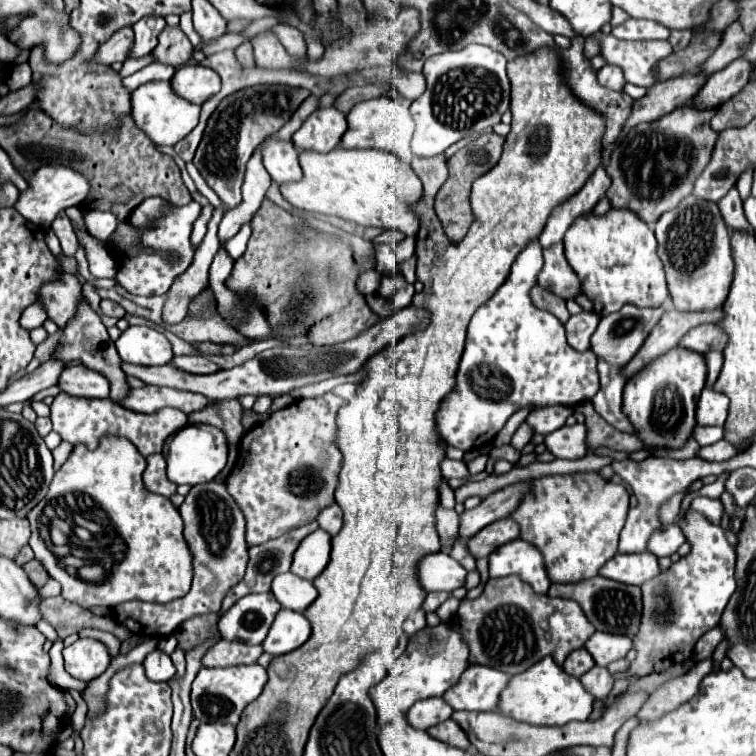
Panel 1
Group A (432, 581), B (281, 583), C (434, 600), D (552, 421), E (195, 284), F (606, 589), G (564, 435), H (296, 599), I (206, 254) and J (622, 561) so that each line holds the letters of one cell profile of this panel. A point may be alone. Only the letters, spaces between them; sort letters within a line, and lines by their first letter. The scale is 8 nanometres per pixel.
A
B H
C
D
E I
F
G
J

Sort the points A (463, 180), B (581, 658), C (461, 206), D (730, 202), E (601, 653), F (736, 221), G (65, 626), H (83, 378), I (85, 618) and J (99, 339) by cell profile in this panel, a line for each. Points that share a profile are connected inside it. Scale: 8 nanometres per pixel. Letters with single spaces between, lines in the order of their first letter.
A C
B
D F
E
G I
H
J

